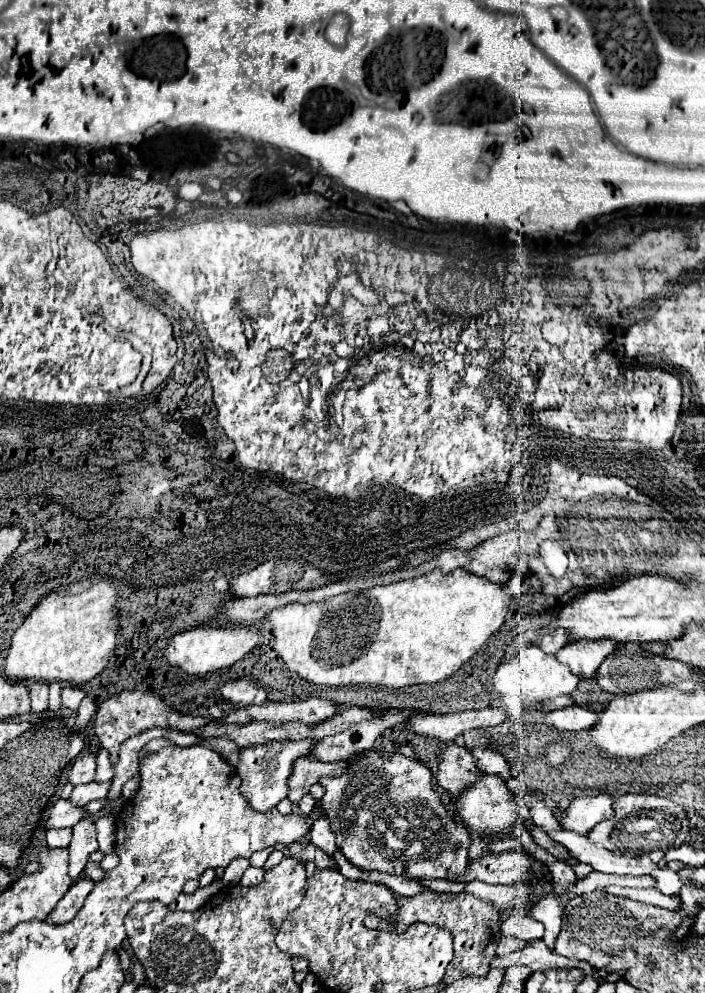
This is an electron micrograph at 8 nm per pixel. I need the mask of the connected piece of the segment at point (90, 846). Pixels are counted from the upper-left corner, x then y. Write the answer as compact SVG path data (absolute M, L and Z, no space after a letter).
M85 819L85 821L77 823L73 827L73 839L71 839L69 847L67 847L71 879L77 879L83 873L83 869L85 869L85 865L89 861L89 855L93 851L97 851L97 849L99 849L99 843L97 843L97 833L95 833L93 821Z

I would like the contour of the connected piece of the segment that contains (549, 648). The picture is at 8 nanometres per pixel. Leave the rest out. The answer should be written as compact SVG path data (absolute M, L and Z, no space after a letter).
M549 629L539 631L539 639L535 641L545 653L557 653L569 643L569 633L565 629L553 629L555 633L549 633Z

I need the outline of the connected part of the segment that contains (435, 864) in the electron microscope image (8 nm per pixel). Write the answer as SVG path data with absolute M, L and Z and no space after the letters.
M373 749L355 753L347 759L347 769L339 777L321 777L325 795L319 801L331 821L331 831L337 833L337 847L359 869L375 869L389 875L403 875L411 879L449 879L463 875L469 865L469 833L465 827L457 827L455 819L443 807L429 767L417 759L409 759L401 753L391 757L379 755Z

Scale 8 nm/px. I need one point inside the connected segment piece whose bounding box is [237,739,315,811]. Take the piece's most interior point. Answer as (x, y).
(264, 770)

